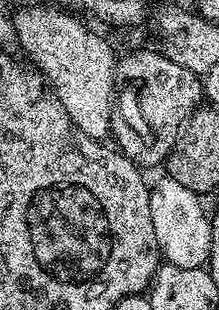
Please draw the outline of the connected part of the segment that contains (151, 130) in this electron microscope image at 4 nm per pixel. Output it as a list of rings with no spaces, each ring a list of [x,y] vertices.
[[[140,48],[116,62],[118,88],[114,97],[111,139],[115,147],[138,166],[163,165],[172,152],[180,129],[202,104],[202,80],[186,66],[178,66],[163,51]]]

